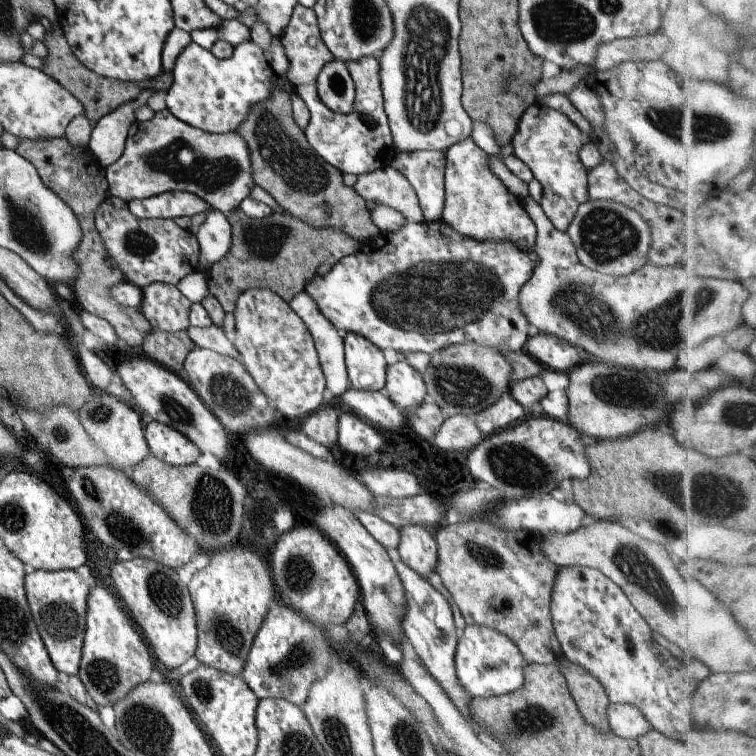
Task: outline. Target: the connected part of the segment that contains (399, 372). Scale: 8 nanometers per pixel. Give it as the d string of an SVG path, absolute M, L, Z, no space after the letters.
M400 358L387 366L385 387L390 394L388 399L404 416L410 416L427 394L423 376Z

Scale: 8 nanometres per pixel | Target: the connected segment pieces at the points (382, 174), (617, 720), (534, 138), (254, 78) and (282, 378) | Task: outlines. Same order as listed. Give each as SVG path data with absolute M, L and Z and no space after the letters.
M391 165L357 175L353 189L364 199L388 205L404 213L411 223L424 221L419 200L408 179Z
M611 703L607 708L610 732L623 739L637 739L651 728L651 722L634 705Z
M539 101L523 112L510 144L514 156L530 168L533 178L542 185L543 199L539 204L559 231L570 226L578 207L590 198L588 169L580 160L580 145L583 145L582 132L568 116Z
M276 37L271 40L271 48L267 52L264 52L262 47L250 40L246 43L240 43L234 48L232 56L222 60L192 41L176 59L175 67L172 70L172 84L165 93L166 110L172 112L182 122L197 129L209 133L232 133L240 126L249 110L256 103L267 99L271 92L276 89L285 90L285 84L289 83L287 80L288 69L289 62L283 44Z
M250 287L236 299L235 329L233 345L238 351L240 361L250 373L254 382L267 396L267 400L278 412L282 412L288 420L303 420L316 412L325 404L324 389L327 387L315 344L308 330L307 324L298 316L297 312L280 296L268 289Z

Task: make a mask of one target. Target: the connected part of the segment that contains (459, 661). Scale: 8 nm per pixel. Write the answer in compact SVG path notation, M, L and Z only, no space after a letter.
M468 625L458 641L454 657L455 678L471 697L495 697L518 690L523 685L526 662L515 643L492 629Z

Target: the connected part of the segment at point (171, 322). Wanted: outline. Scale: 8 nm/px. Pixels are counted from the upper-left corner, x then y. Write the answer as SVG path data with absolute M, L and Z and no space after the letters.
M152 283L143 289L140 310L152 327L163 331L186 331L189 327L191 300L170 283Z

